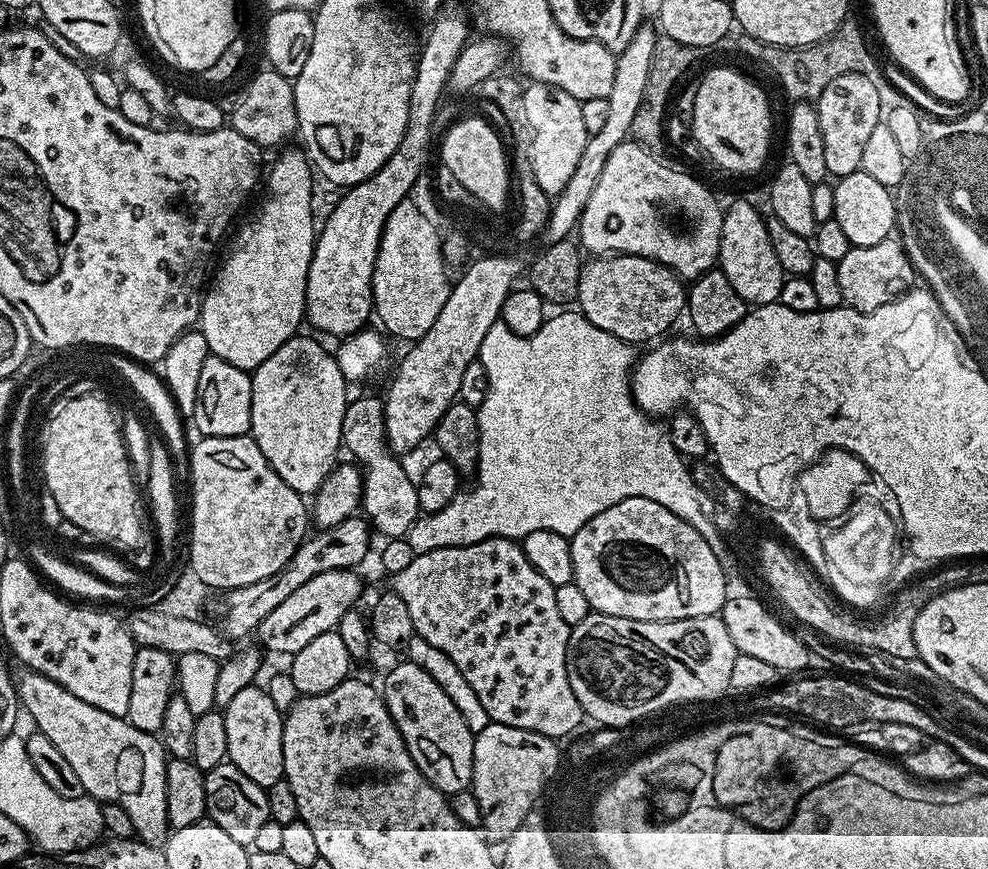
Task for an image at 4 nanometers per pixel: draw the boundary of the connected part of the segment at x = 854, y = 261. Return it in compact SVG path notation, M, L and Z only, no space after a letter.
M896 238L883 240L875 246L851 248L846 258L835 263L843 303L856 312L873 312L878 310L878 306L886 306L890 301L897 300L913 287L912 279L917 272L907 249Z

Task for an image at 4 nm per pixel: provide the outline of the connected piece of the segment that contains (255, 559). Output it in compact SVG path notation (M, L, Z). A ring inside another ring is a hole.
M251 435L231 436L230 438L206 436L197 439L197 441L197 444L194 445L193 443L190 448L190 485L192 484L192 560L190 560L190 567L198 572L198 577L212 590L214 588L231 590L250 586L251 583L261 582L264 578L270 578L272 575L278 574L290 562L291 556L295 554L300 544L309 535L308 520L310 524L310 508L306 503L305 497L295 492L290 486L286 486L286 482L282 482L282 478L272 469L270 462L266 462L266 454L262 454L262 450L257 446Z

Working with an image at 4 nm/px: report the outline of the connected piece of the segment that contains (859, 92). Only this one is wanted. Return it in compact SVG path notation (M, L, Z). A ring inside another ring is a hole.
M842 74L834 78L814 101L818 126L822 126L822 147L826 153L826 170L829 177L839 178L860 171L862 153L874 126L882 123L878 93L869 79L861 74Z

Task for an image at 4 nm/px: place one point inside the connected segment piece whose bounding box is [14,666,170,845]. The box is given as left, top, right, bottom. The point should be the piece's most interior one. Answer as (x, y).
(118, 764)

